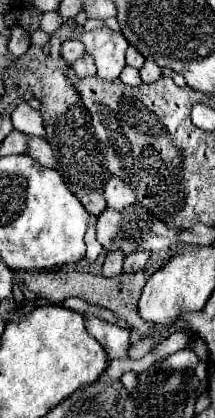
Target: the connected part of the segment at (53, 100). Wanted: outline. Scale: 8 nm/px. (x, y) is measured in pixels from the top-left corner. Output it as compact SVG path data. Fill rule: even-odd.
M70 19L50 37L48 45L44 47L32 45L26 51L26 55L18 59L18 65L20 65L18 71L20 71L20 79L26 79L28 89L40 101L40 115L44 119L46 141L50 143L54 153L60 155L60 159L70 159L68 165L64 165L62 169L62 177L68 183L68 189L82 201L88 213L98 215L106 207L102 193L104 193L104 185L110 179L110 171L106 169L106 159L98 147L98 139L94 135L88 109L84 109L76 89L72 87L70 79L64 75L66 61L60 57L60 43L70 37L72 29L74 29L74 21ZM68 155L74 155L74 157L68 157Z

